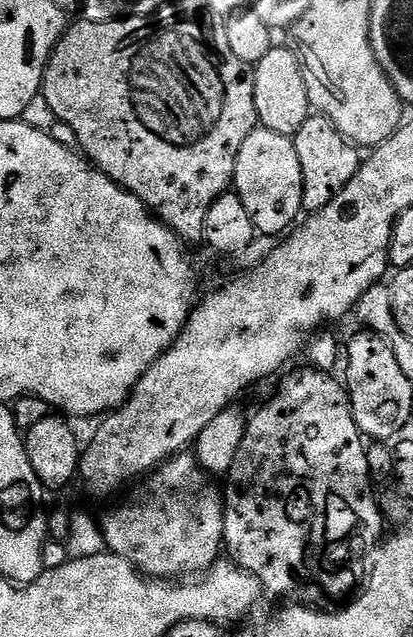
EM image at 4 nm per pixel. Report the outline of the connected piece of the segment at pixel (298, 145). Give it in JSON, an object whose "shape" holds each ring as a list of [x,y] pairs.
{"shape":[[[313,114],[292,137],[295,150],[299,154],[299,166],[303,166],[303,208],[306,213],[320,211],[355,178],[362,157],[357,156],[358,149],[346,140],[343,134],[323,115]]]}

